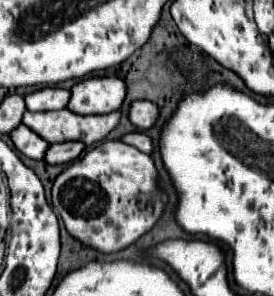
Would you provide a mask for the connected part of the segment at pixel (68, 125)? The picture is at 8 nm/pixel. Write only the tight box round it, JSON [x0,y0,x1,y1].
[22,109,120,145]

